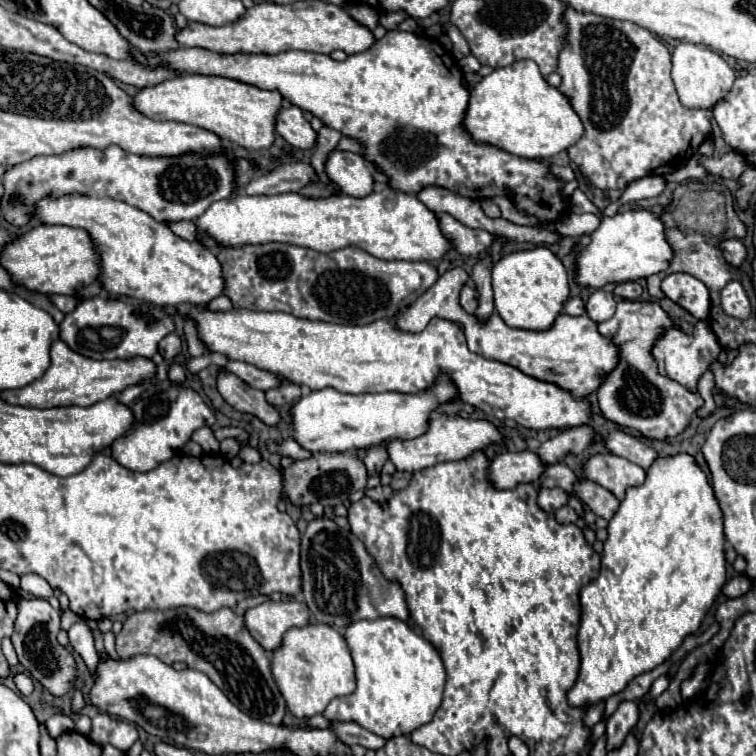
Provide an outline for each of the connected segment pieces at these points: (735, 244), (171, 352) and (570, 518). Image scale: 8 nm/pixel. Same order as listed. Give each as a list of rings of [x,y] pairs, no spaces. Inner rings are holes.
[[[728,238],[728,240],[722,240],[720,242],[720,248],[722,248],[722,256],[728,264],[732,266],[740,266],[746,258],[746,248],[744,244],[738,240],[738,238]]]
[[[174,332],[168,334],[168,336],[164,336],[164,338],[160,340],[160,344],[158,344],[158,352],[162,354],[164,360],[176,358],[176,356],[180,354],[180,338],[178,338]]]
[[[562,506],[560,510],[554,512],[554,516],[556,516],[556,520],[558,520],[560,524],[572,524],[572,522],[578,520],[578,514],[576,514],[570,506]]]

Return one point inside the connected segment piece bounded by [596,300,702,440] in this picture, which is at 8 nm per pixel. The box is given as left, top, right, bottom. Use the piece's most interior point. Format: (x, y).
(634, 395)

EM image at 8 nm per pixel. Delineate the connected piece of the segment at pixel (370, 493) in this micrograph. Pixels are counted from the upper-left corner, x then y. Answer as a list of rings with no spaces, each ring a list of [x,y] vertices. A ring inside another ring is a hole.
[[[378,486],[372,490],[366,490],[366,496],[376,500],[376,502],[386,502],[392,496],[392,488],[390,486]]]

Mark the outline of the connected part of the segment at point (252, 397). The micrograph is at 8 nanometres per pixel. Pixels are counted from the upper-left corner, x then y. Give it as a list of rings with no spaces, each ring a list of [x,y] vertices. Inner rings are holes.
[[[220,374],[218,376],[218,392],[222,394],[222,398],[238,408],[240,412],[248,412],[248,414],[254,414],[258,416],[264,424],[268,426],[278,426],[280,422],[280,412],[266,402],[264,398],[264,392],[262,390],[256,390],[256,388],[250,388],[246,386],[240,378],[236,378],[234,374]]]

